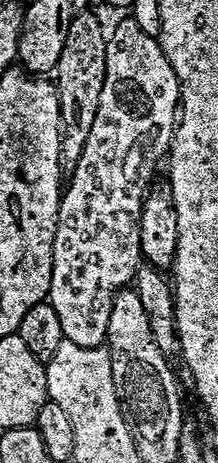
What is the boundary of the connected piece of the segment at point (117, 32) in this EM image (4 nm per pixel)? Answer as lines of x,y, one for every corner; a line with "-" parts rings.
121,18
107,36
105,45
105,77
103,78
103,94
99,94
99,110
95,114
95,122
91,126
91,134
85,143
85,149
73,171
73,181
68,181
61,198
61,211
57,213
57,233
53,239
53,269
51,270
51,286
47,303
59,314
59,322
63,322
63,334
68,343
84,348
100,348
106,343
109,335
109,319
113,310
113,299
118,292
126,291
137,279
137,269
142,267
141,232
131,228
133,224
141,224
141,210
138,204
127,204
125,188
127,178
123,176
125,158
129,152
131,136
129,130
133,122
141,120
165,120
171,122
176,129
181,107
181,83
177,81
171,62
165,57
158,37
148,36
135,25
137,34
127,34
127,18

